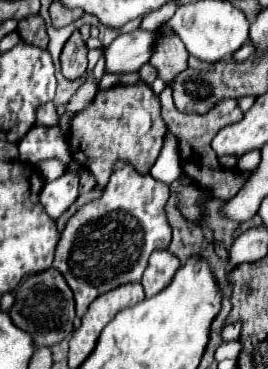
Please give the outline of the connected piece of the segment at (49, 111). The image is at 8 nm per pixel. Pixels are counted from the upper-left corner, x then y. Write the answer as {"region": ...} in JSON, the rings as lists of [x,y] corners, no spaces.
{"region":[[[46,103],[37,109],[36,124],[54,126],[56,122],[58,122],[58,116],[56,116],[56,105],[54,103]]]}

